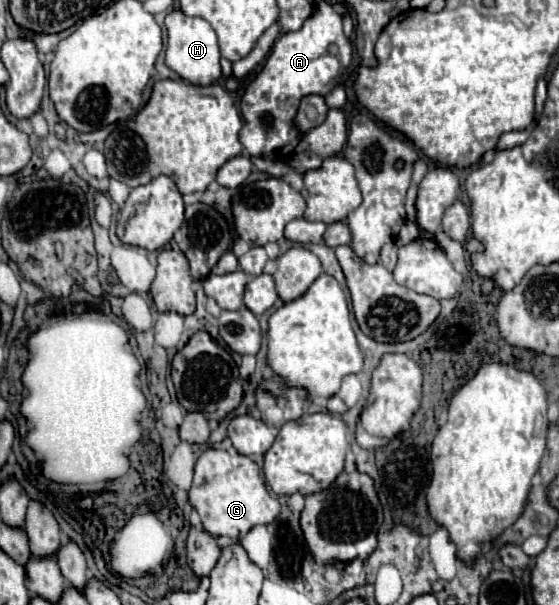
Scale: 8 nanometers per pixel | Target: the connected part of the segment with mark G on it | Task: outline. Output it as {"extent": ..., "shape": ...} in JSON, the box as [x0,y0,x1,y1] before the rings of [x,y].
{"extent":[188,448,280,542],"shape":[[[208,448],[196,462],[194,482],[188,496],[190,504],[200,514],[206,532],[214,538],[230,536],[234,542],[238,542],[252,526],[270,524],[280,514],[280,504],[270,496],[256,462],[234,450]]]}

